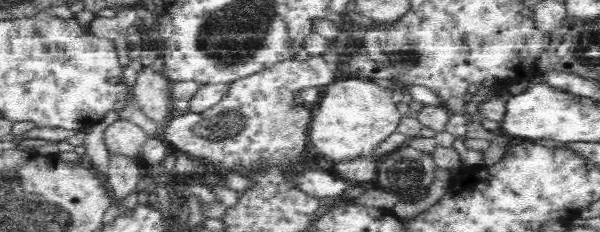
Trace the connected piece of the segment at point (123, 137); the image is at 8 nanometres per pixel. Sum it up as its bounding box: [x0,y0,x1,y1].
[104,118,149,158]

